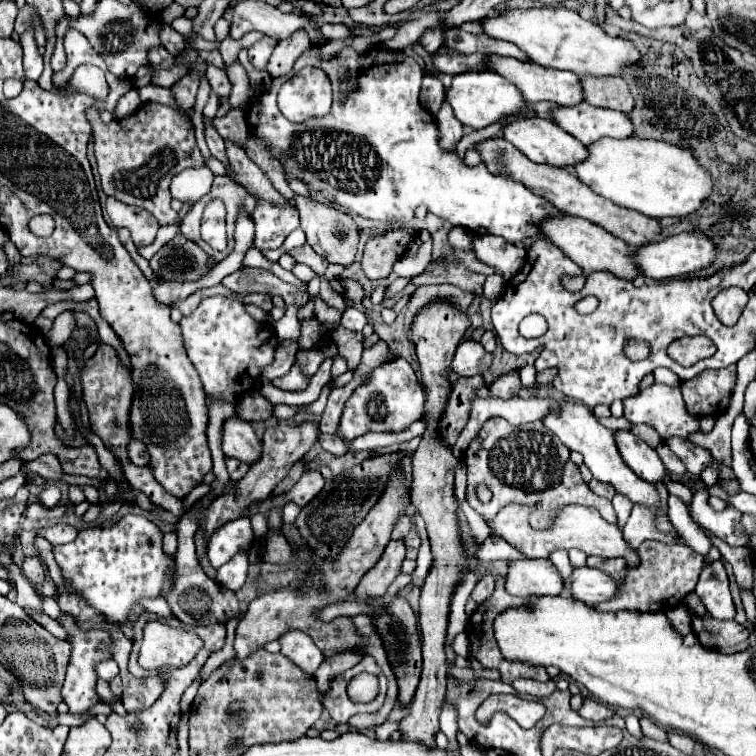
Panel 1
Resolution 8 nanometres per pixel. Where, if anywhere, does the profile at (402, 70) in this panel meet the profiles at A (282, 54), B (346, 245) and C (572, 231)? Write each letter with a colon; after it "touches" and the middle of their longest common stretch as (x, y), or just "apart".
A: touches (293, 64)
B: touches (344, 210)
C: touches (552, 217)

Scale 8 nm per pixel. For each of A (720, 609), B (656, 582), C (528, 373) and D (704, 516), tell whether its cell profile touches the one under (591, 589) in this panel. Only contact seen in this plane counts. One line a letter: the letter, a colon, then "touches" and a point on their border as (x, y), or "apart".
A: apart
B: touches (610, 599)
C: apart
D: apart

